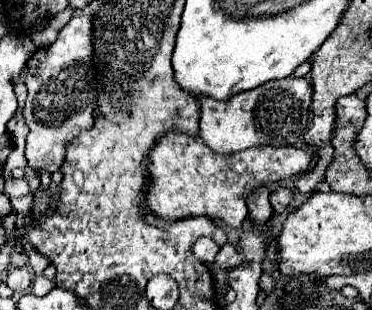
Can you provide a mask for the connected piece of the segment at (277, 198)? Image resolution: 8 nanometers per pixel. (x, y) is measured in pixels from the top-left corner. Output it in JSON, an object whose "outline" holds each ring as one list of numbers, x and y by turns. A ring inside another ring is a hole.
{"outline":[[277,187,273,193,271,193,271,205,273,205,273,211,279,215,283,213,293,201,293,191,287,189,287,187]]}

